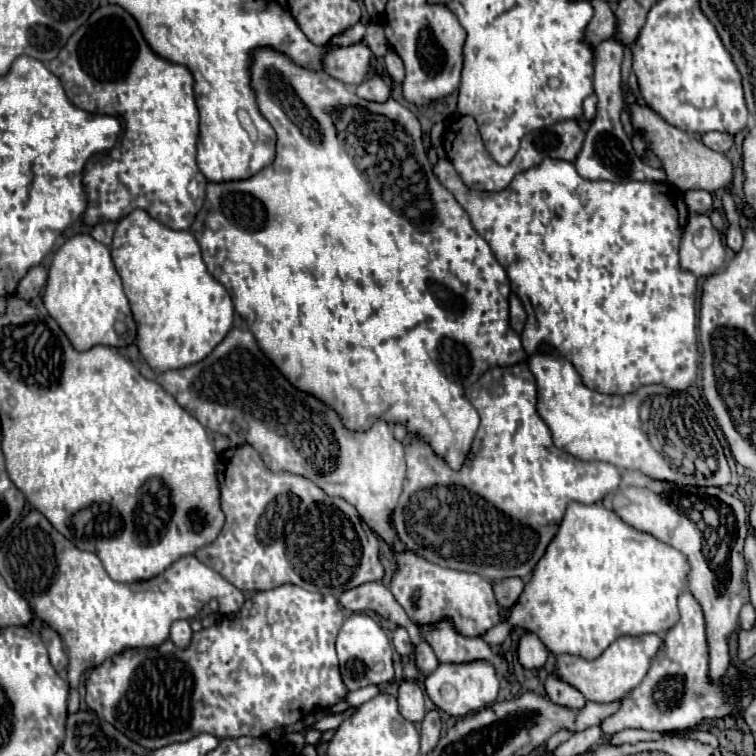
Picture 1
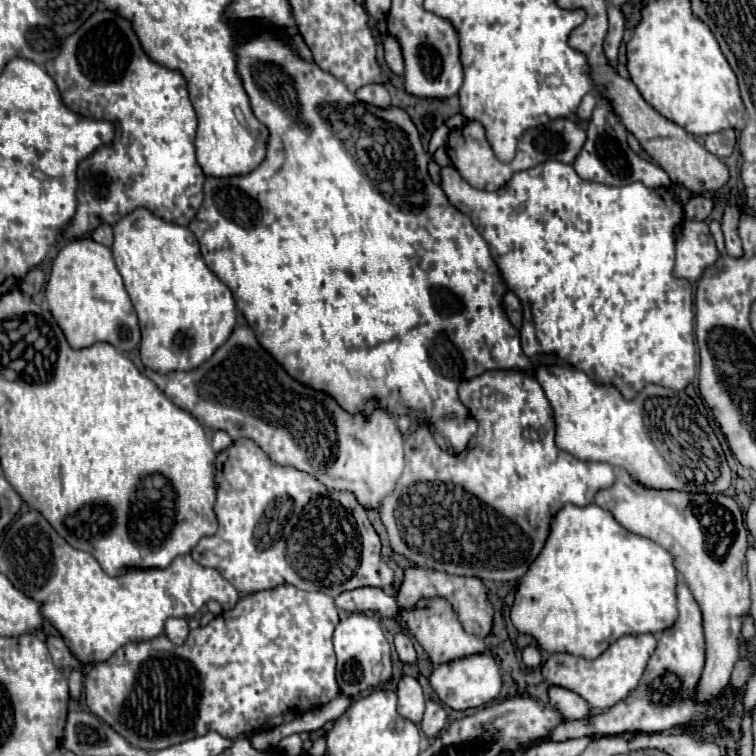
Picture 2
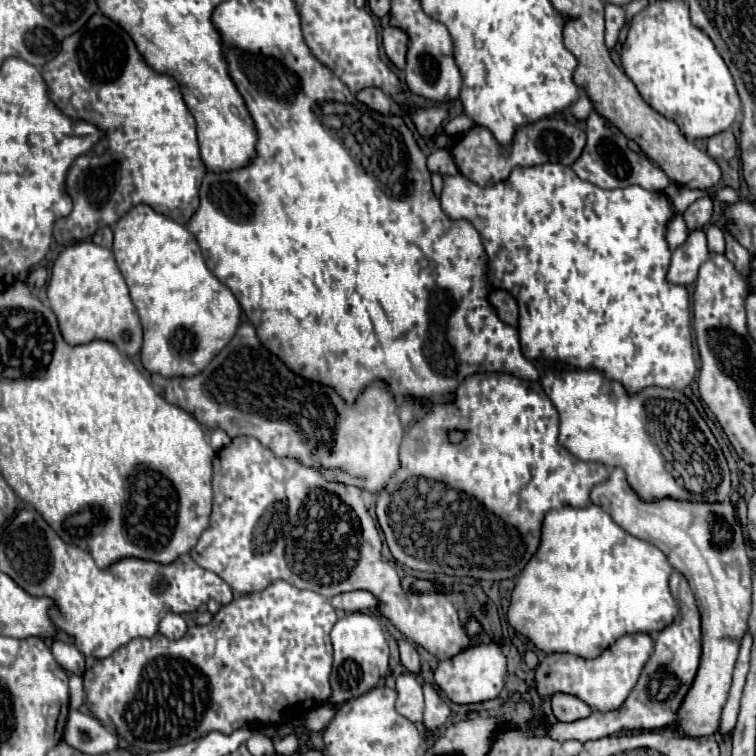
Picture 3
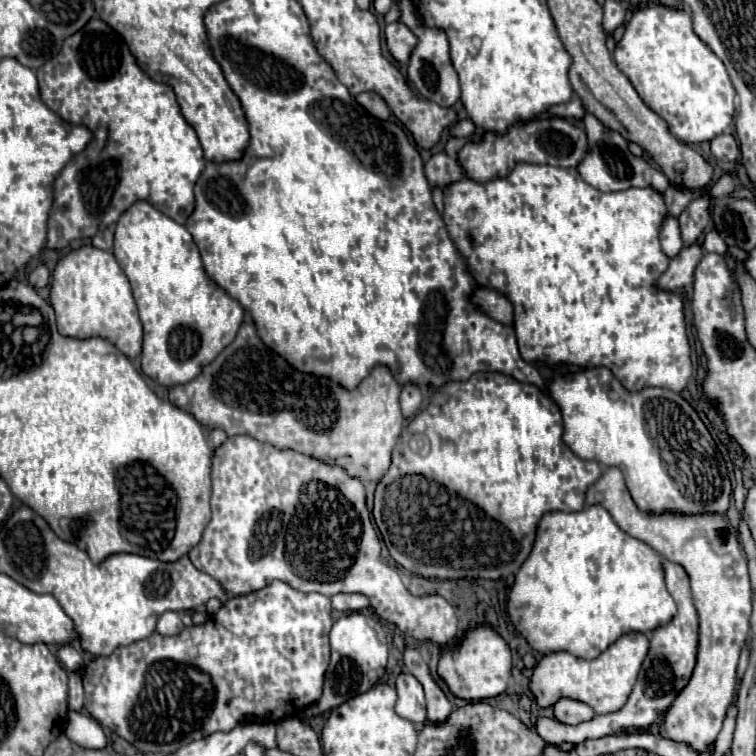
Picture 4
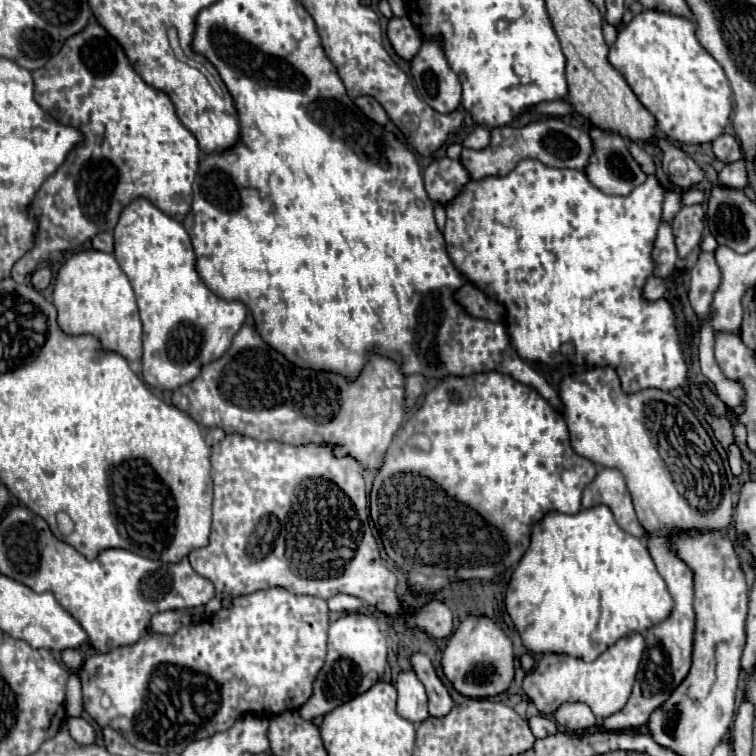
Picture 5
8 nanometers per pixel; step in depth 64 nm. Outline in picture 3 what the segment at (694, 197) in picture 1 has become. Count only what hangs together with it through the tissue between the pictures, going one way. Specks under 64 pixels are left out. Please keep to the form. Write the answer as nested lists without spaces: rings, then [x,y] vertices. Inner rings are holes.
[[[704,196],[704,198],[698,198],[696,202],[692,202],[686,212],[682,214],[686,226],[688,226],[688,232],[694,232],[694,230],[702,230],[708,226],[710,218],[712,218],[712,198]]]

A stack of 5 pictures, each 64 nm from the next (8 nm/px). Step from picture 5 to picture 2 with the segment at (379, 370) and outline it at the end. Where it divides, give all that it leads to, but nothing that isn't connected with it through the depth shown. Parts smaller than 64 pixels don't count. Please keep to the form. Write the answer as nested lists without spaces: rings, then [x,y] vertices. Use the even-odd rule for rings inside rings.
[[[238,326],[224,346],[204,362],[198,370],[170,372],[164,376],[154,374],[158,388],[182,410],[190,412],[202,426],[210,430],[224,430],[232,440],[252,438],[276,464],[288,464],[302,472],[312,474],[330,490],[350,490],[358,502],[370,510],[378,508],[380,498],[394,490],[396,480],[404,470],[402,456],[402,432],[396,426],[396,416],[378,406],[370,414],[348,414],[326,392],[314,390],[294,380],[256,340],[250,326]]]

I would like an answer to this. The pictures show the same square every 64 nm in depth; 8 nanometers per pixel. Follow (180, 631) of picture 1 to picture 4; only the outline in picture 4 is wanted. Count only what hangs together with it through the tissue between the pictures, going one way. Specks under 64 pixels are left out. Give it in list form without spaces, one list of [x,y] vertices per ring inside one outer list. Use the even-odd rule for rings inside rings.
[[[164,612],[156,622],[156,632],[160,632],[162,636],[174,636],[182,628],[184,628],[184,624],[182,624],[178,612]]]

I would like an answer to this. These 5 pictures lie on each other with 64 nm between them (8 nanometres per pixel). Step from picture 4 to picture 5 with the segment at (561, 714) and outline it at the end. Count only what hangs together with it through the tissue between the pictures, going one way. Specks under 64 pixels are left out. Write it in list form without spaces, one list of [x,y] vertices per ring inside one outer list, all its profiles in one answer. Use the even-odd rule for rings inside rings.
[[[566,702],[566,704],[562,704],[556,710],[554,718],[562,728],[574,730],[574,732],[584,732],[584,730],[588,730],[588,728],[592,728],[596,724],[596,716],[582,702],[574,702],[574,704]]]

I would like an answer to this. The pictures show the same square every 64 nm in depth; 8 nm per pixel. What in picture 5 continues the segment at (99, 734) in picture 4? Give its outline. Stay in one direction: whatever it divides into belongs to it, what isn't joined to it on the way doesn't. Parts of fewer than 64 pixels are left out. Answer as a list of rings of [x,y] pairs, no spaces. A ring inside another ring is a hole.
[[[70,718],[70,736],[80,744],[96,742],[96,728],[86,718]]]

